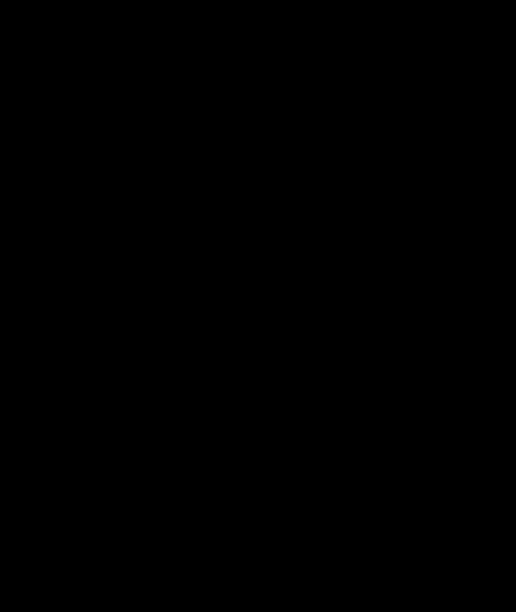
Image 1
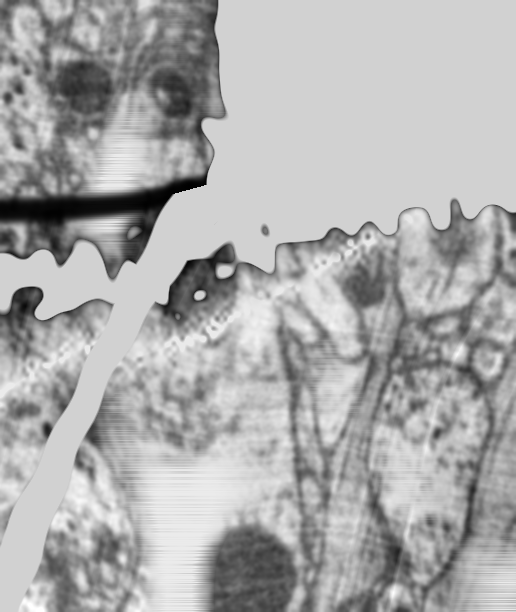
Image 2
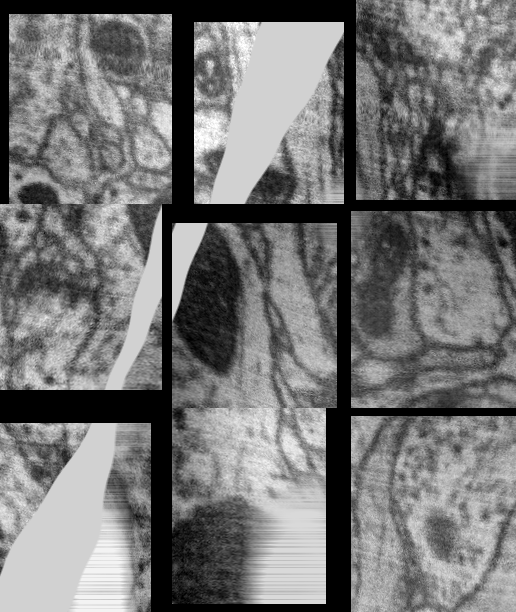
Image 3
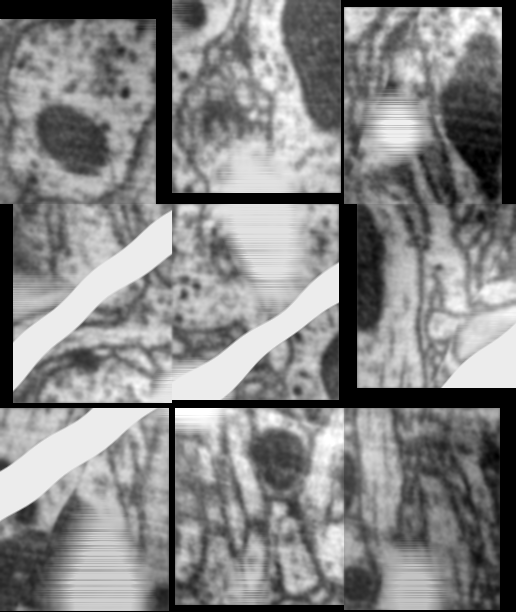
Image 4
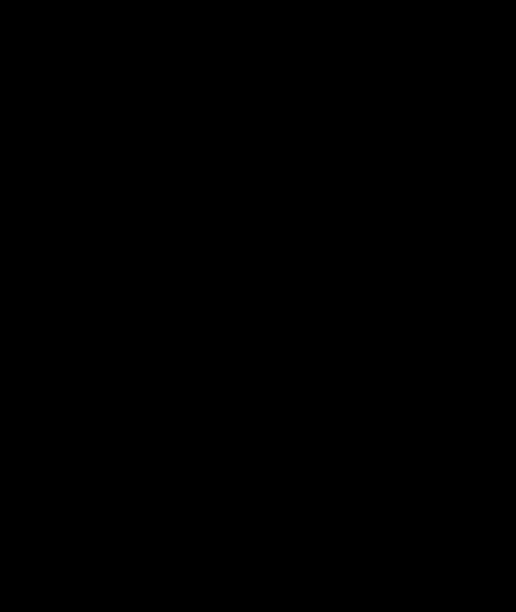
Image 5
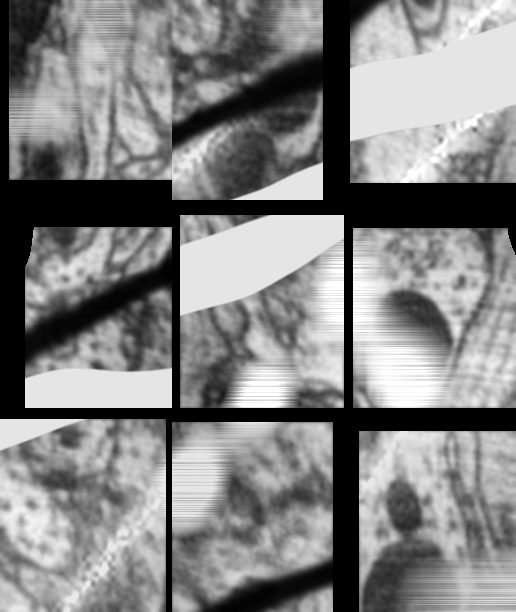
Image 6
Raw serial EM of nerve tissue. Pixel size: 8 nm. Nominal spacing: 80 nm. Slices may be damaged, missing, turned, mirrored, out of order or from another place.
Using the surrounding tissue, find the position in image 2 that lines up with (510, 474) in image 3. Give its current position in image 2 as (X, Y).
(463, 445)

